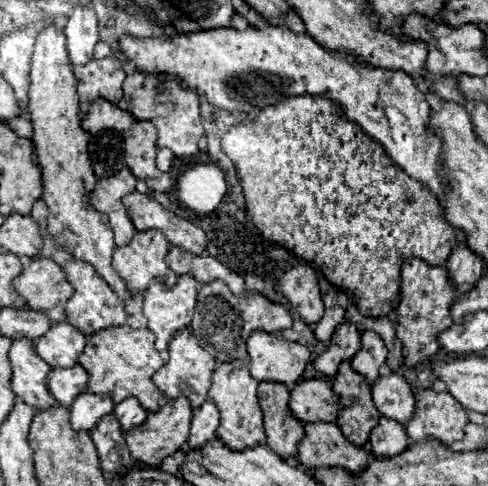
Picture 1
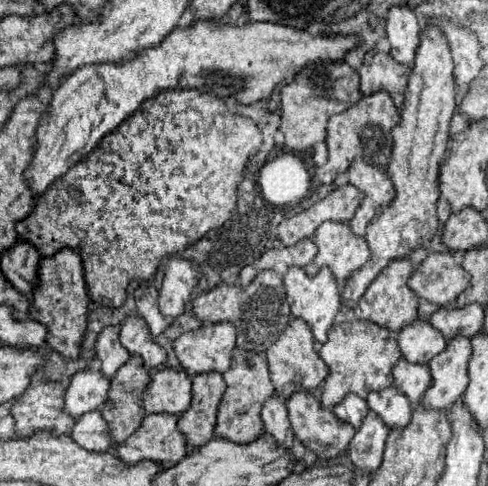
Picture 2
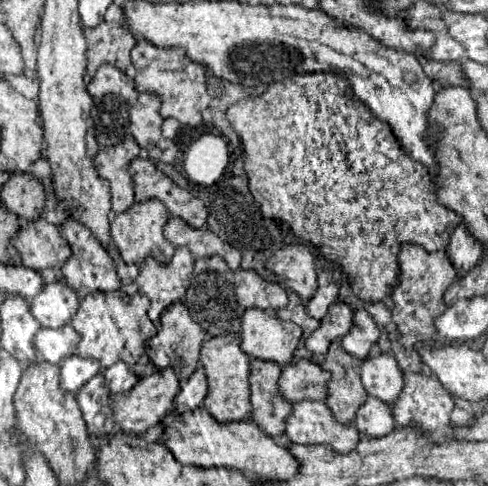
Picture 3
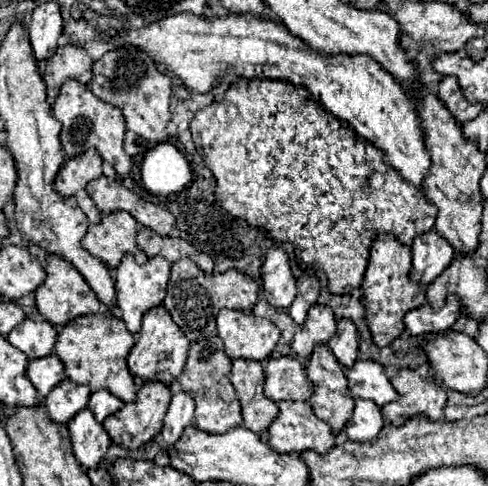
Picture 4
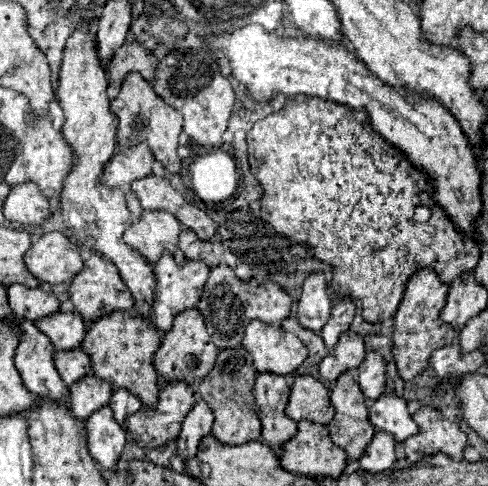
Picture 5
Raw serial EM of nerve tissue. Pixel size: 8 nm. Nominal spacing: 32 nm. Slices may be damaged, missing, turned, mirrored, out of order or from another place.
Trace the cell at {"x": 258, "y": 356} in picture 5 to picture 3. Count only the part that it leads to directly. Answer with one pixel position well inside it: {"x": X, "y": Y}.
{"x": 262, "y": 335}

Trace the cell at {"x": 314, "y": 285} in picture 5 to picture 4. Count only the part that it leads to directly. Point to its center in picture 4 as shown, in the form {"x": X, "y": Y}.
{"x": 279, "y": 283}

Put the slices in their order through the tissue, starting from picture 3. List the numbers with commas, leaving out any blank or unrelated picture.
3, 1, 2, 4, 5

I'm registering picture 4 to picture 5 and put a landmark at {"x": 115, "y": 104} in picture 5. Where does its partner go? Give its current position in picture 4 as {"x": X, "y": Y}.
{"x": 56, "y": 111}

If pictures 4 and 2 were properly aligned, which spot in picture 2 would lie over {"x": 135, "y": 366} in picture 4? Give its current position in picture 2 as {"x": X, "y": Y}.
{"x": 320, "y": 374}

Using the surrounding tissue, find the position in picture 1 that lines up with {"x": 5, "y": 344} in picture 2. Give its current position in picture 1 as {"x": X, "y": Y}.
{"x": 475, "y": 352}

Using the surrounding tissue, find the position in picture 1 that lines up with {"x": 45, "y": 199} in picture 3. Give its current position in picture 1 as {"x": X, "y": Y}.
{"x": 46, "y": 238}

